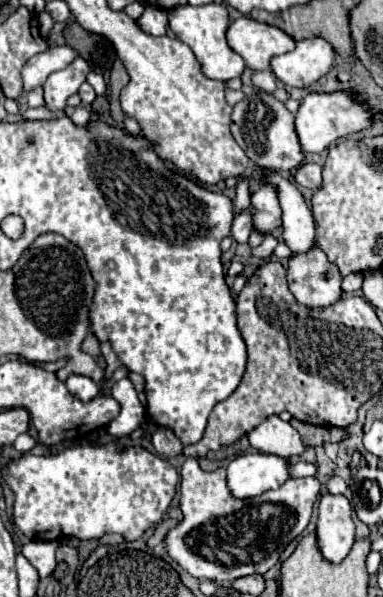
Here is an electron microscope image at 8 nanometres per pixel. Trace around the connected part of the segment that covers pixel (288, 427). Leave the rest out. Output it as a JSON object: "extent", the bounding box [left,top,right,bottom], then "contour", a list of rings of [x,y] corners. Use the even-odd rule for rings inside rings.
{"extent":[250,416,306,458],"contour":[[[268,416],[250,432],[250,446],[286,458],[302,456],[306,452],[306,444],[302,444],[298,430],[290,422],[282,422],[278,416]]]}

